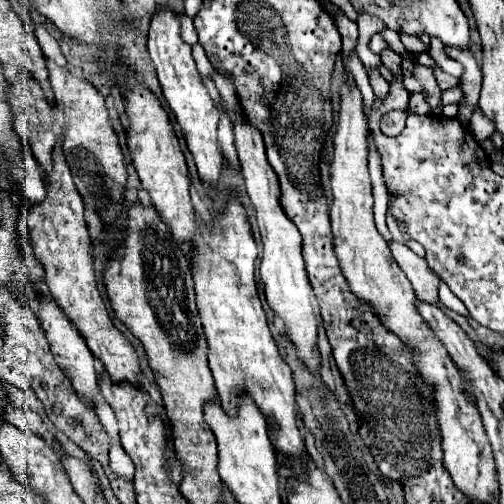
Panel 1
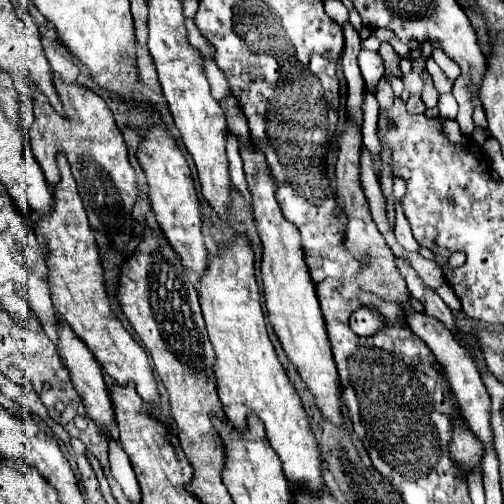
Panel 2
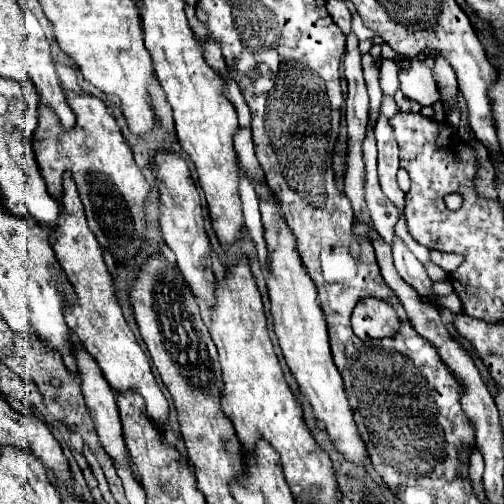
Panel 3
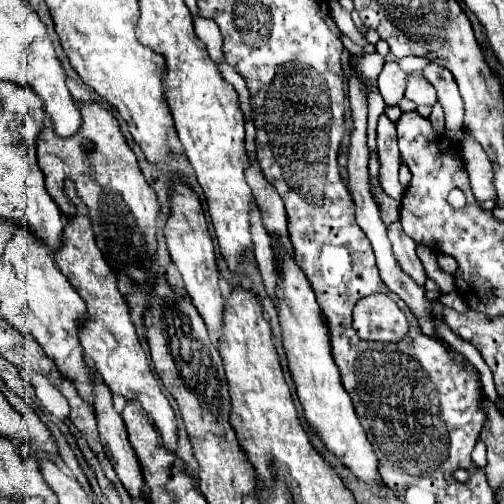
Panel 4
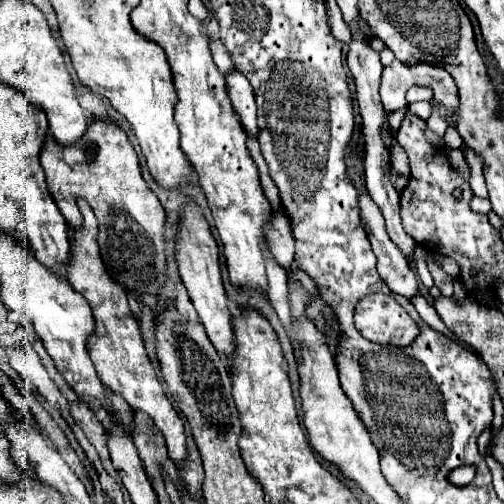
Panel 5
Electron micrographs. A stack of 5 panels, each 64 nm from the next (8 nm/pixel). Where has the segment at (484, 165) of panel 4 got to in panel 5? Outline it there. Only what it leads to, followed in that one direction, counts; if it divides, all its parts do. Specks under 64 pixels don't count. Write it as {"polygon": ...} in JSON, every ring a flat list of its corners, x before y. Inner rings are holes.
{"polygon":[[468,148,466,152,466,162,470,166,470,188,475,196,488,198,488,188,484,182,484,174,482,174,482,160]]}

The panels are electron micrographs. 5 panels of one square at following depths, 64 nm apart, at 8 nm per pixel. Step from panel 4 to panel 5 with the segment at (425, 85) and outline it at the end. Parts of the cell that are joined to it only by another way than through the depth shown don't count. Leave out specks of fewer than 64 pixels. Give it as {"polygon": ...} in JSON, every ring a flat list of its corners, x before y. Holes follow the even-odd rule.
{"polygon":[[413,86,406,94,406,102,408,102,408,104,424,100,428,100,428,102,432,100,432,92,426,90,424,87]]}

